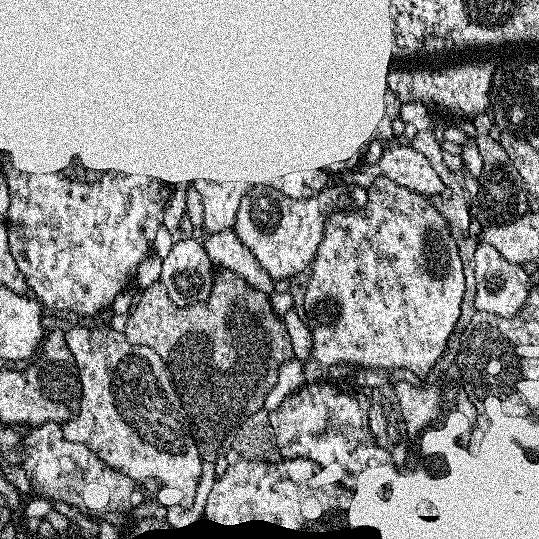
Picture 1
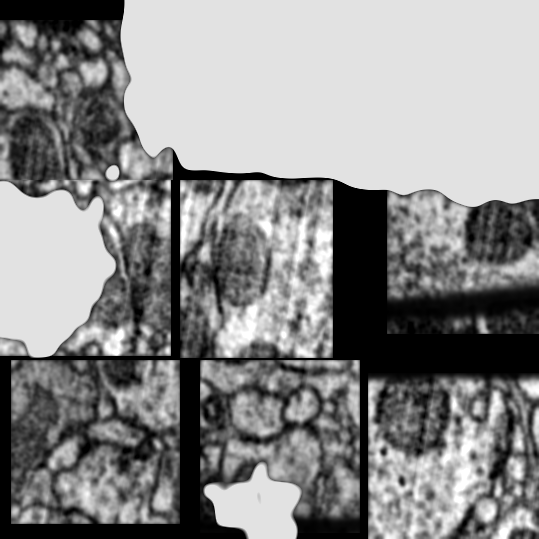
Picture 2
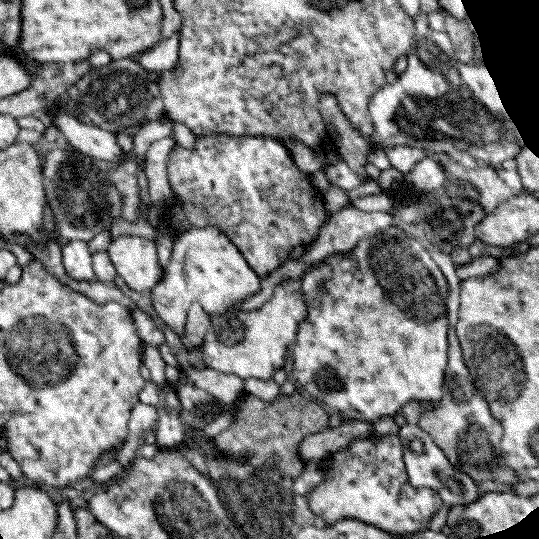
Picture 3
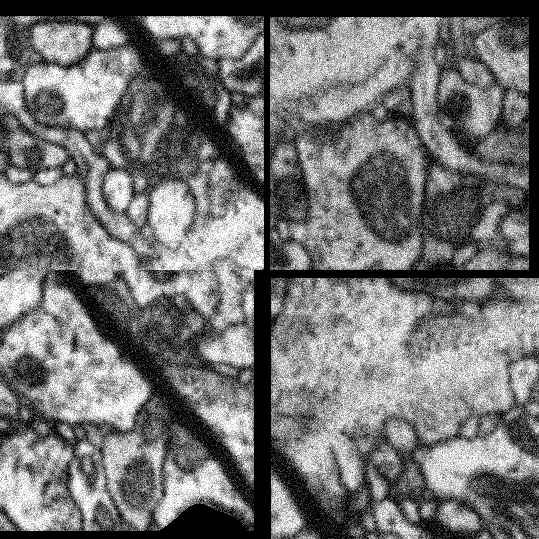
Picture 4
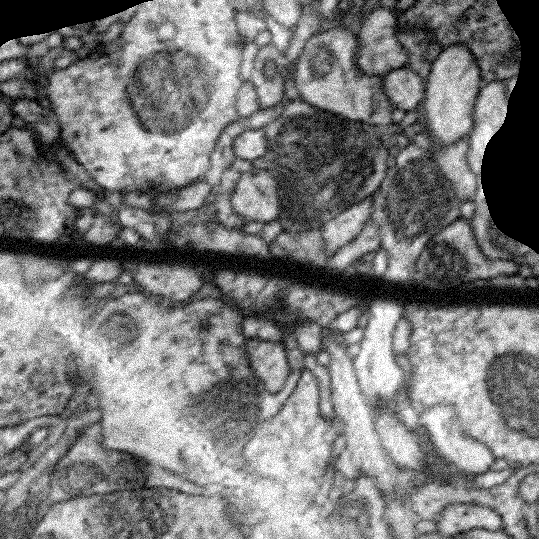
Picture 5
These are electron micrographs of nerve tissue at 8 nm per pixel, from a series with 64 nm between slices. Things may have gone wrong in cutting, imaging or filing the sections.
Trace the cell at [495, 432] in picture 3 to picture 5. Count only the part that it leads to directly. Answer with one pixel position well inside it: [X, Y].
[87, 469]

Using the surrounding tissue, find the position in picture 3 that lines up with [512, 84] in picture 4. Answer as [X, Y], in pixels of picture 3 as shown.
[250, 375]

